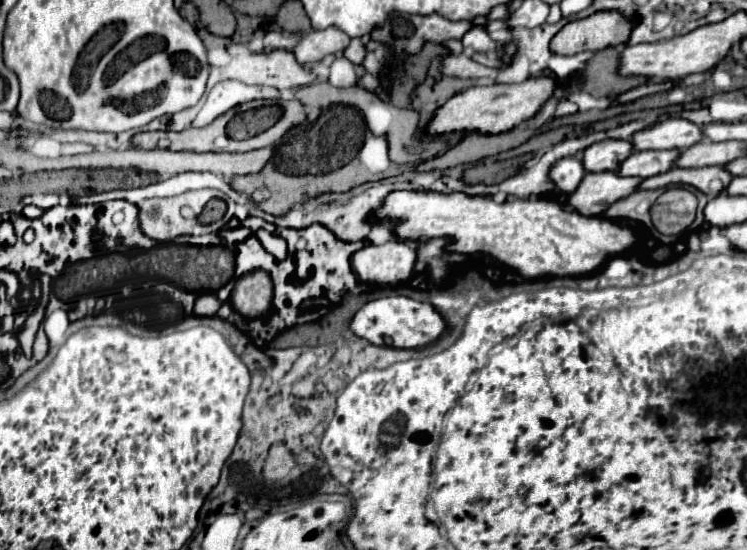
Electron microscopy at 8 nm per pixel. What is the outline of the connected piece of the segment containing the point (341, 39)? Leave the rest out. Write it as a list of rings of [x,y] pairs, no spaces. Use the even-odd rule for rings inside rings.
[[[327,27],[323,31],[309,31],[303,37],[303,41],[297,47],[293,47],[293,55],[303,65],[311,61],[321,61],[325,55],[343,51],[347,45],[349,45],[349,37],[343,31],[335,27]]]

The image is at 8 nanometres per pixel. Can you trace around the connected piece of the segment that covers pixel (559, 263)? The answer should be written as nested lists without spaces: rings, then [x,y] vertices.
[[[391,191],[377,209],[369,213],[371,223],[391,223],[393,233],[399,241],[429,241],[435,237],[445,237],[449,243],[447,251],[455,253],[489,253],[503,265],[519,271],[529,279],[543,277],[575,277],[595,273],[609,261],[613,255],[625,251],[633,245],[635,235],[627,227],[619,227],[607,219],[585,217],[577,211],[565,209],[561,203],[551,199],[507,199],[495,203],[485,195],[467,195],[467,193],[439,193],[439,191]]]

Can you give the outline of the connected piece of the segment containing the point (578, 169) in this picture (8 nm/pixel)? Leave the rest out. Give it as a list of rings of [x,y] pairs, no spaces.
[[[565,157],[557,161],[551,171],[551,179],[563,193],[573,193],[583,177],[585,177],[585,167],[579,157]]]

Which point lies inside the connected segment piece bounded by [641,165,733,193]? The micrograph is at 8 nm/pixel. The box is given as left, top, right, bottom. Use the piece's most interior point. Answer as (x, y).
(700, 178)

